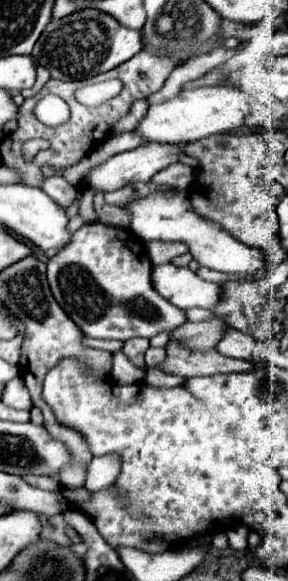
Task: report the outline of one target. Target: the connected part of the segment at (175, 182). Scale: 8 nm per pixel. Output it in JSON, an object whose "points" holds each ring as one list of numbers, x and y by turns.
{"points":[[173,163,159,173,151,177,151,181,159,187,169,187,169,189,187,189,189,183,193,181,193,169,183,165,183,163]]}

